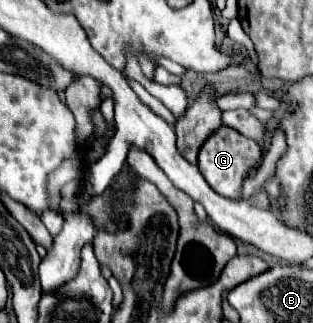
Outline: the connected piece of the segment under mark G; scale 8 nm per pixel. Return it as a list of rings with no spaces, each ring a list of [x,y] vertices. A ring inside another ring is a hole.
[[[220,127],[200,149],[198,155],[198,167],[206,183],[218,193],[228,199],[240,199],[242,183],[246,173],[260,161],[260,145],[248,137],[242,137],[230,127]]]

